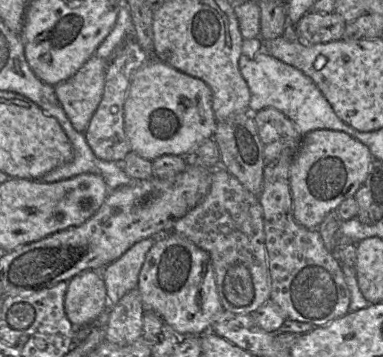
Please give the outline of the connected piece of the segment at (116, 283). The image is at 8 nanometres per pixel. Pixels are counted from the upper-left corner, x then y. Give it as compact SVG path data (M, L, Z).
M148 237L129 248L117 260L101 270L106 285L108 304L114 306L138 285L139 273L148 251L158 237Z

